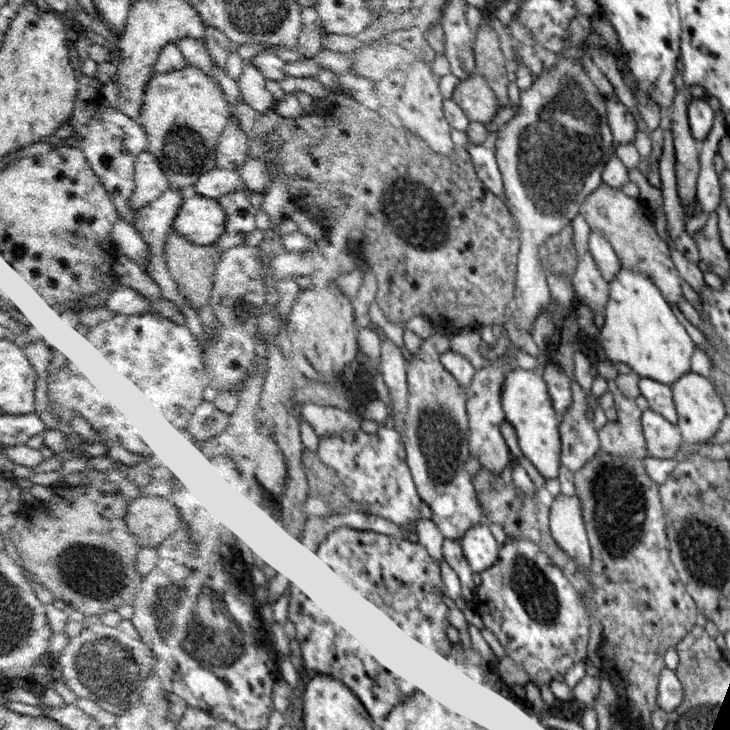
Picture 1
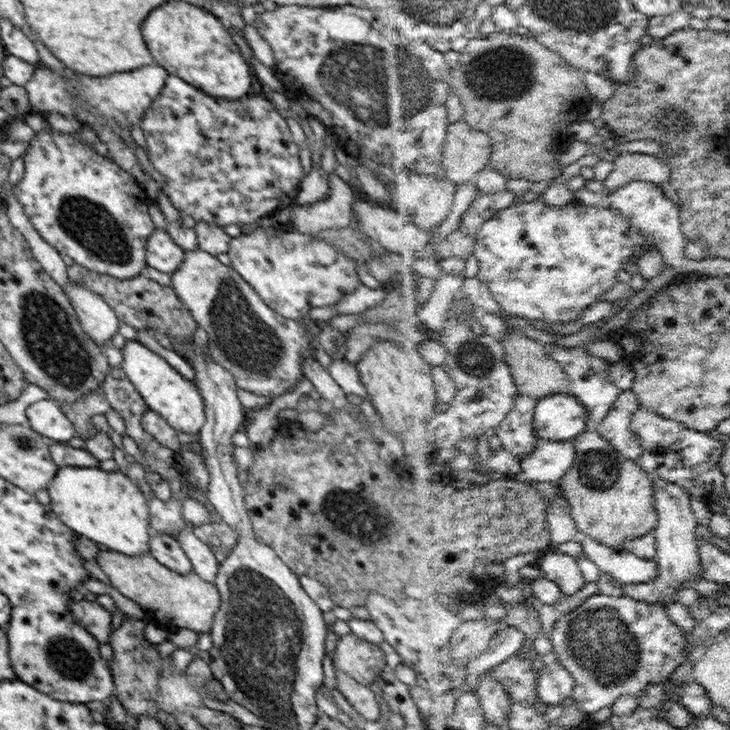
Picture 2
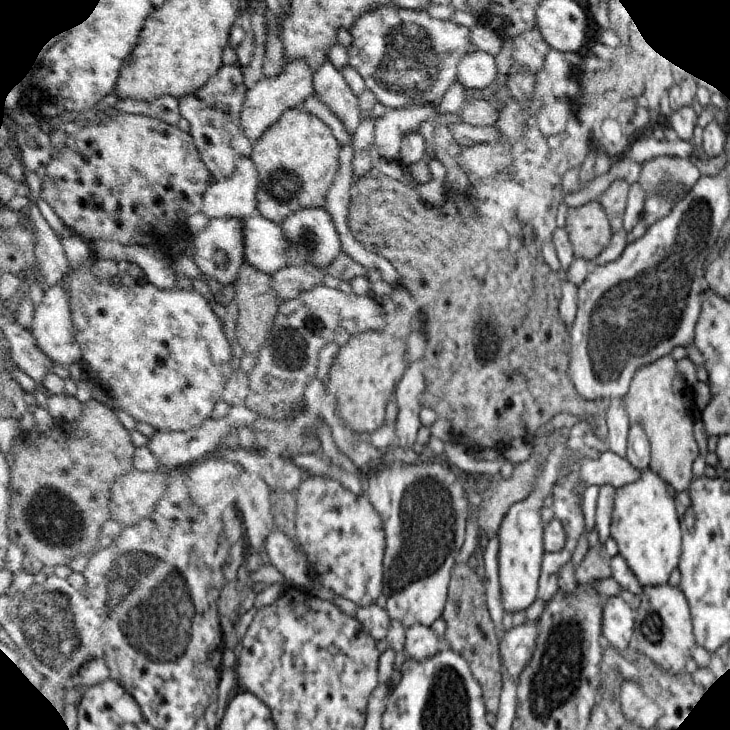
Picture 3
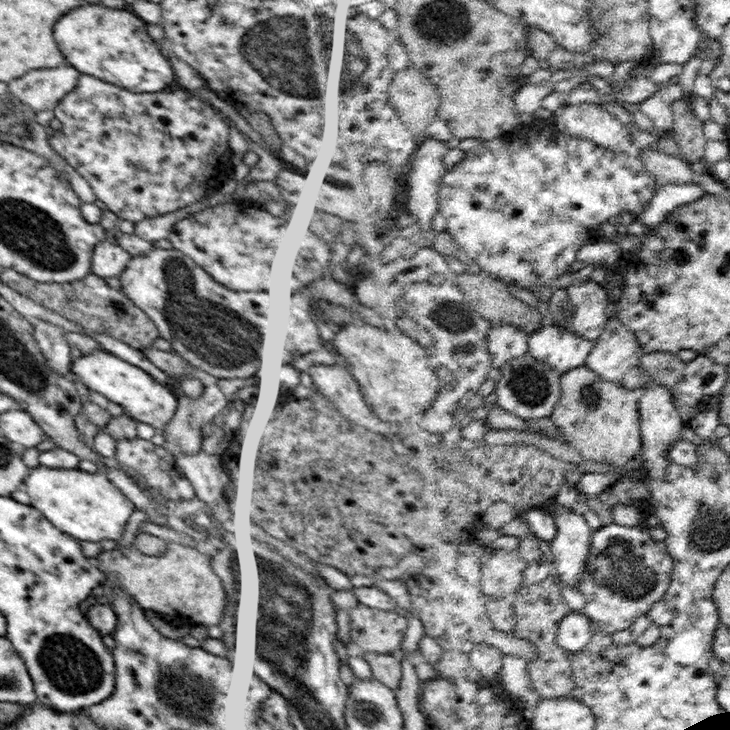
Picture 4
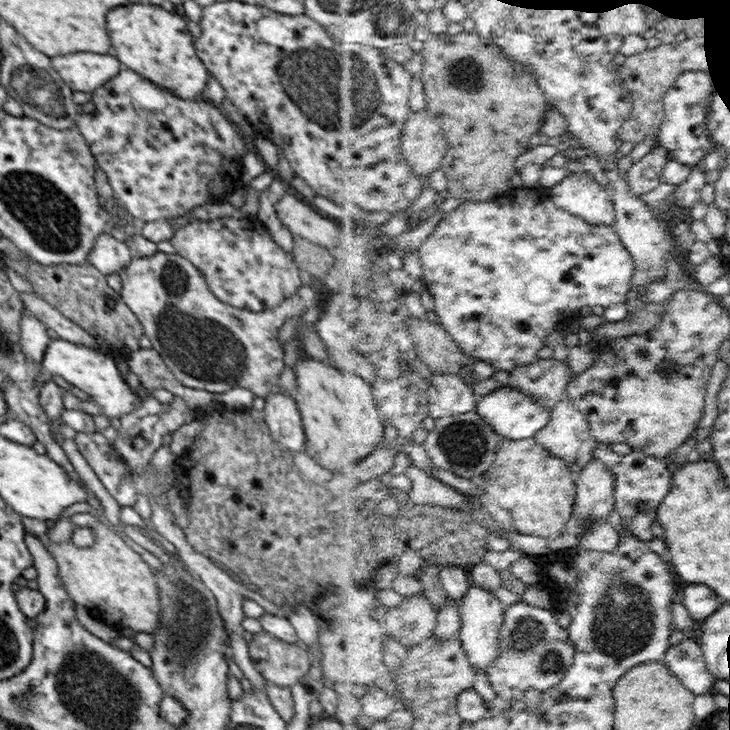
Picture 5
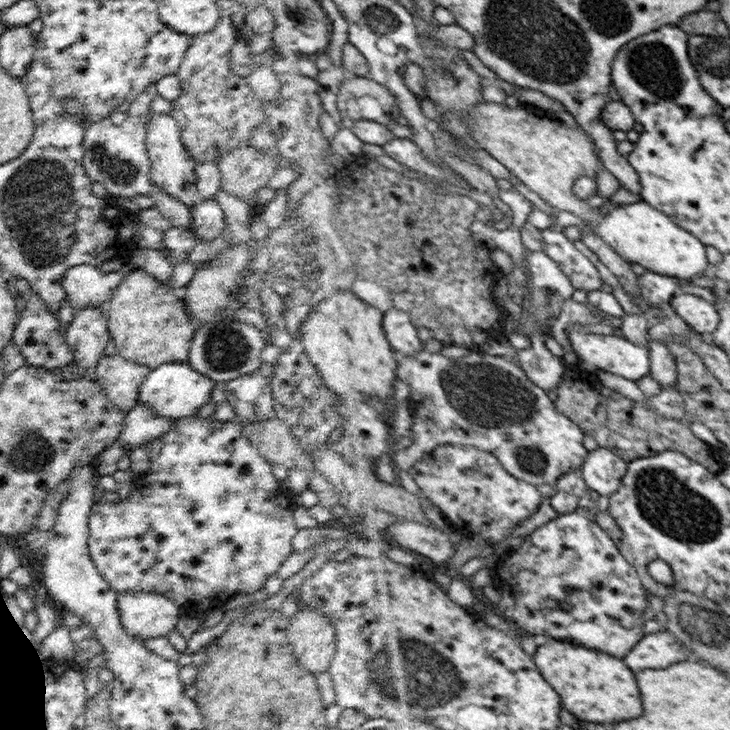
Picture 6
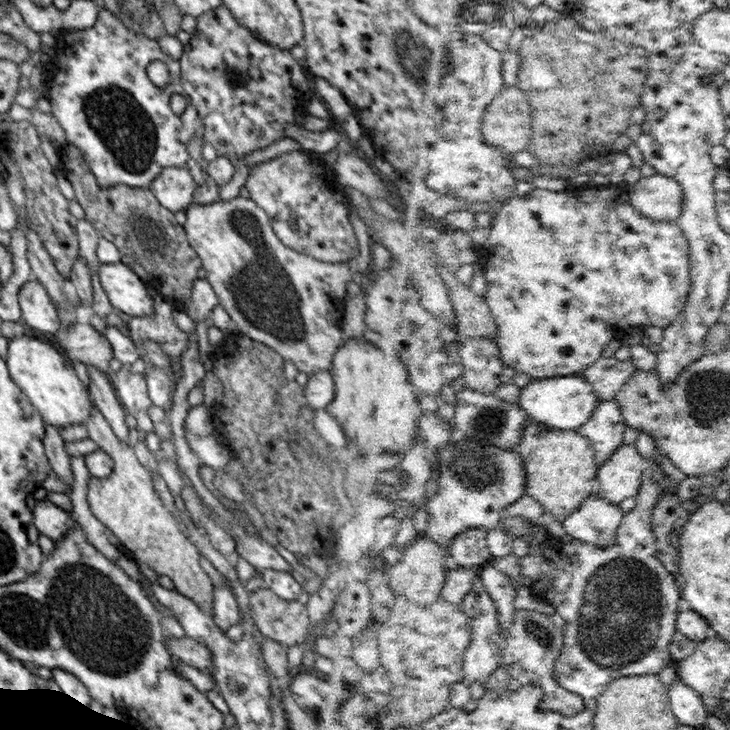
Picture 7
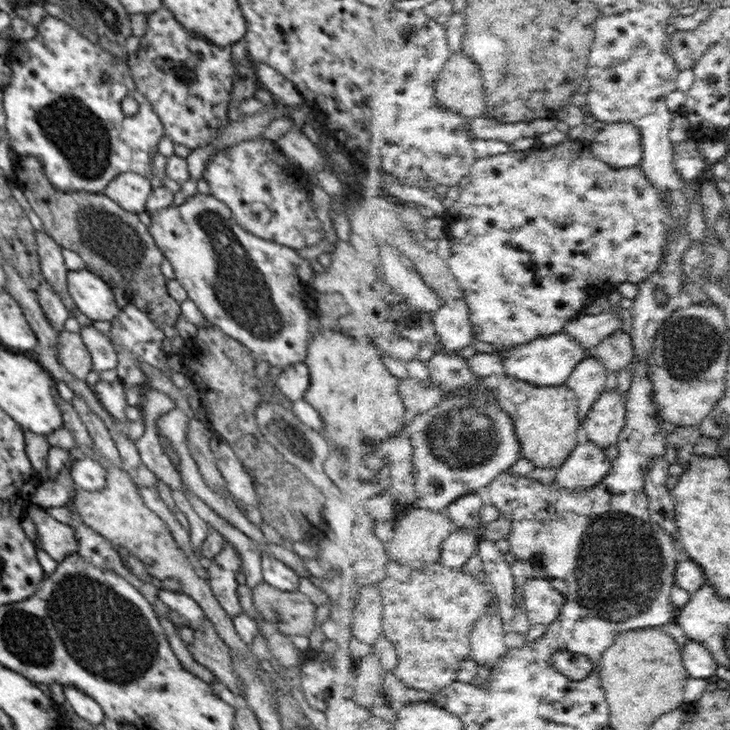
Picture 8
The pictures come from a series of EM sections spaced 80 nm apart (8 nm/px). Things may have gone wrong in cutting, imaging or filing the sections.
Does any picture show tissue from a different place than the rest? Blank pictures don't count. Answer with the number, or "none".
none

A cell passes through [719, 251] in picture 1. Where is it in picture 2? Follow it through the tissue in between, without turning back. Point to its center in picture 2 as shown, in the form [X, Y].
[95, 618]

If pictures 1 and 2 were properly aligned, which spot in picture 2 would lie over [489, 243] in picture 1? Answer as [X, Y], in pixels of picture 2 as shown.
[283, 522]

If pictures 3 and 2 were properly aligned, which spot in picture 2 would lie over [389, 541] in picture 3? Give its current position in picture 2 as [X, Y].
[263, 304]

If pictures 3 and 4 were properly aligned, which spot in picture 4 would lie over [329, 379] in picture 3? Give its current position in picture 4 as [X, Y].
[405, 331]

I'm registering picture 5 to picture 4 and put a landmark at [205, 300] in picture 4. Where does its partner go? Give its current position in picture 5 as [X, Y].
[192, 309]

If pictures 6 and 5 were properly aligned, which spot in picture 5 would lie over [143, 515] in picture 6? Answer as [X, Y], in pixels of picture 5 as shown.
[570, 290]

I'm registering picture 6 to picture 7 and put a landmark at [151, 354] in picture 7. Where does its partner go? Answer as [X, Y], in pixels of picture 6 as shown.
[571, 305]

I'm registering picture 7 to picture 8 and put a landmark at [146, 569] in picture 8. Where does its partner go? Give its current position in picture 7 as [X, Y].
[150, 566]

